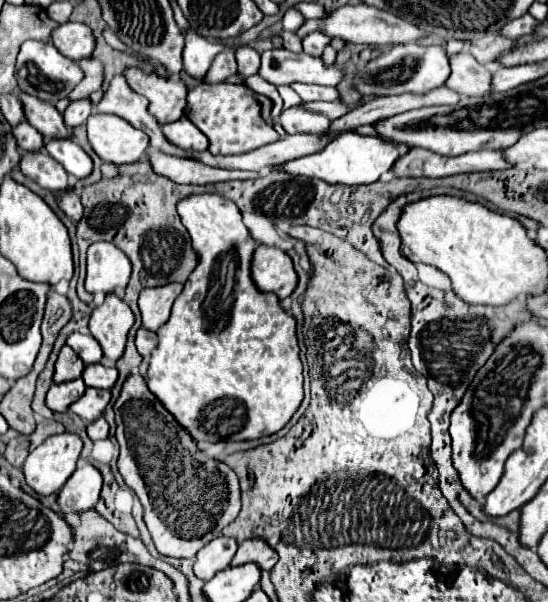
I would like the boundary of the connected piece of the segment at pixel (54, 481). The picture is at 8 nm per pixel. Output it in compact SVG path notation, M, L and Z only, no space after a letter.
M60 433L38 445L24 463L26 483L40 495L58 493L76 469L82 439L76 433Z

